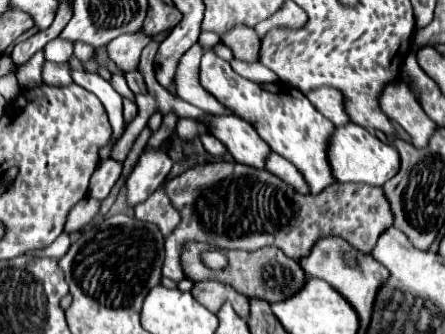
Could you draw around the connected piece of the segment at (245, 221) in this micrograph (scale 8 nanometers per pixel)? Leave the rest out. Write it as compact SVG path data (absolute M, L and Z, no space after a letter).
M208 163L164 181L170 203L180 213L180 223L166 239L166 261L162 275L182 281L182 247L188 241L208 243L212 249L256 251L272 245L300 261L324 237L342 237L354 249L370 255L378 237L394 225L394 213L380 187L360 183L336 183L320 195L300 195L266 169L242 163Z

